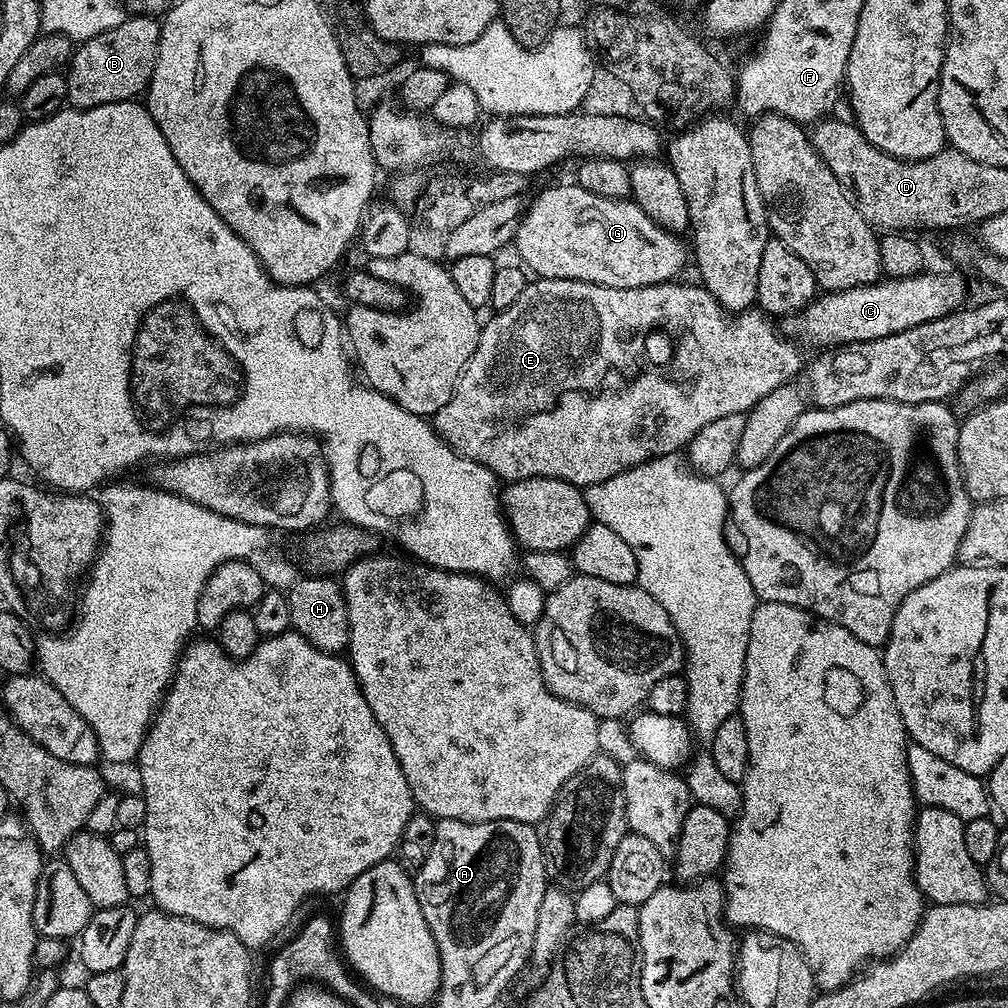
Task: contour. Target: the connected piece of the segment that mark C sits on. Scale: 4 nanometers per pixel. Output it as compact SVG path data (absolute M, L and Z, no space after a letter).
M922 270L916 276L910 276L908 278L902 278L901 280L893 280L891 278L881 278L874 284L867 284L866 286L858 286L857 288L851 288L850 290L842 290L841 292L824 292L817 295L816 299L811 300L810 303L801 310L801 312L793 312L790 316L785 316L779 321L778 327L789 340L793 342L801 342L805 340L808 344L824 344L820 346L839 346L842 344L857 344L863 340L873 340L874 338L886 338L890 334L898 334L902 330L910 330L914 326L918 326L922 322L930 322L931 320L937 320L943 316L949 316L950 313L957 311L965 303L964 300L964 280L960 276L951 276L948 272L928 272L928 270Z

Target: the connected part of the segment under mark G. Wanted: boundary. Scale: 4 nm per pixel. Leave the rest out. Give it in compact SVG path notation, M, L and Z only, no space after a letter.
M575 182L568 184L556 184L553 188L548 188L536 201L529 203L524 209L524 216L520 219L520 225L516 231L516 239L514 241L514 249L521 256L525 269L531 270L537 277L553 280L554 278L562 278L563 280L581 280L582 282L594 282L595 284L605 284L606 286L614 286L615 288L641 288L642 286L654 286L655 284L666 284L677 279L676 276L684 268L684 263L689 263L690 252L679 235L674 232L668 232L658 222L654 222L654 218L650 218L650 214L646 214L646 210L642 210L636 205L635 200L625 198L615 200L614 198L602 198L602 194L590 194L590 190L582 190L582 186L578 186Z

